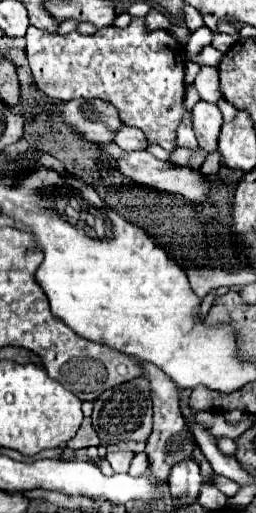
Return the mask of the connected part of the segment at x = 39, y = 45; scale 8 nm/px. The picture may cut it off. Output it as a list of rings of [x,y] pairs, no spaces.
[[[133,18],[127,28],[107,26],[93,36],[79,32],[59,36],[29,26],[25,40],[33,80],[45,96],[59,102],[73,98],[101,98],[111,102],[125,126],[143,130],[149,142],[173,152],[175,130],[185,112],[183,46],[173,34],[165,30],[147,32],[143,18]]]

